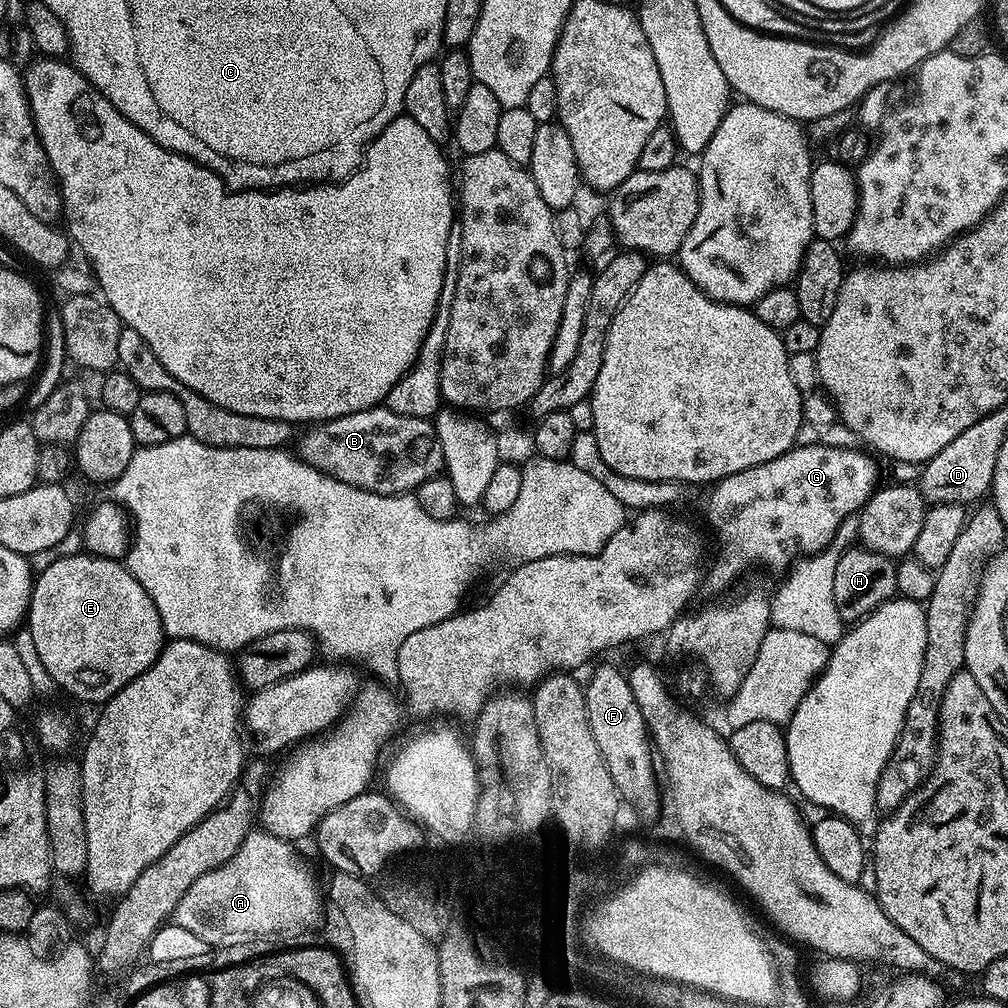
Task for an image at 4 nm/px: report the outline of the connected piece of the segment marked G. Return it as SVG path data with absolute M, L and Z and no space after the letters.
M801 444L789 448L770 462L715 481L707 489L702 505L704 504L705 518L712 523L712 528L720 539L720 553L717 554L712 569L711 564L707 569L702 580L703 587L708 587L712 592L720 592L735 582L739 572L744 572L755 564L783 573L801 557L820 552L827 547L843 520L859 513L878 487L876 464L871 460L873 457L863 456L858 451L855 447Z

